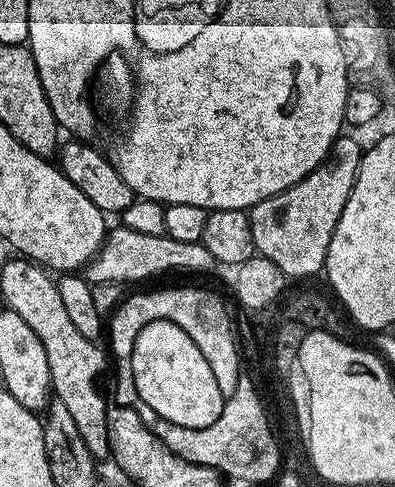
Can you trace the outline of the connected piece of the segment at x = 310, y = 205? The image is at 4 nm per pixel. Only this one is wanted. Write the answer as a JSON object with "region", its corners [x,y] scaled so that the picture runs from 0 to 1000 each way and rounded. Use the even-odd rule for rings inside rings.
{"region":[[[858,277],[833,320],[800,349],[790,349],[790,357],[780,357],[767,370],[749,374],[749,382],[739,382],[689,407],[661,411],[658,417],[630,429],[646,520],[699,538],[699,546],[709,546],[709,554],[729,571],[795,567],[803,559],[808,565],[823,552],[830,505],[841,497],[851,456],[861,456],[861,439],[871,439],[871,423],[891,398],[891,382],[906,363],[906,343],[922,310],[919,298],[906,298],[891,281],[876,277]]]}

